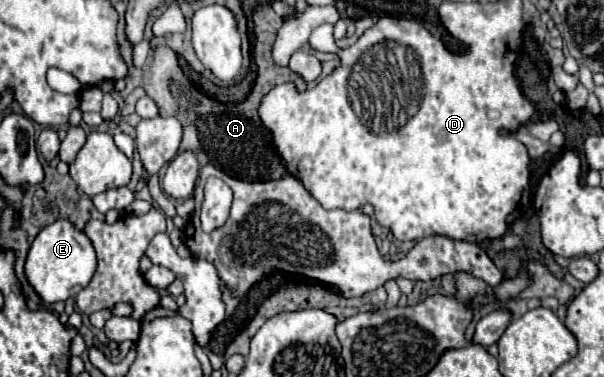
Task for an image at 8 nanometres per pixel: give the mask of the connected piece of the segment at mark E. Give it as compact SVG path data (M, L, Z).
M60 219L52 225L46 225L32 241L24 263L24 275L42 301L56 303L66 301L68 297L76 297L90 283L90 277L94 275L94 265L96 257L90 239L82 231L74 229L70 221Z

